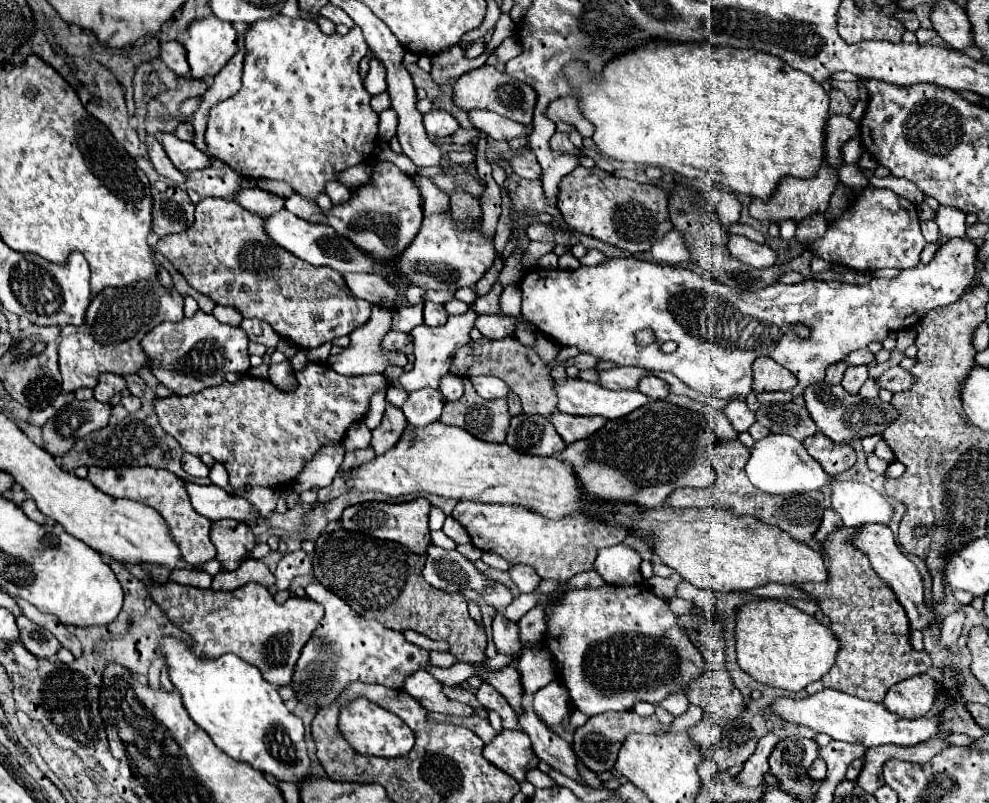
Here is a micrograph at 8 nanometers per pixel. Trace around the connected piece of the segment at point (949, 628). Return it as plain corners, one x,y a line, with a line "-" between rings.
963,610
951,612
951,614
943,620
943,626
941,626
941,646
951,646
951,644
955,644
957,638
961,636
963,624
965,624
965,612
963,612

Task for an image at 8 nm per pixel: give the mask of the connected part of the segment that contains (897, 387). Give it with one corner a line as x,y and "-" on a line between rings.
893,366
893,368
885,370
885,372
877,378
879,388
889,390
889,392
903,392
903,390
911,388
913,382
915,382
915,378
909,374
909,370
903,370
903,368
899,368
899,366

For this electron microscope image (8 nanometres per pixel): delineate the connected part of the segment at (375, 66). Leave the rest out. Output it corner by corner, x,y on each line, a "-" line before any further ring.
371,58
369,62
369,74
365,78
365,88
371,96
375,94
381,94
387,90
387,82
385,82
385,76
387,76
387,70
383,68
383,62
377,60
377,58

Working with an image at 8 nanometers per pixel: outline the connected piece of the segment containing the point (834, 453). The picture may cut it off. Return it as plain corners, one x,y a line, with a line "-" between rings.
821,432
809,436
803,446
831,476
839,476
855,464
855,450
851,444
835,444
833,440
827,440
827,436
823,436

